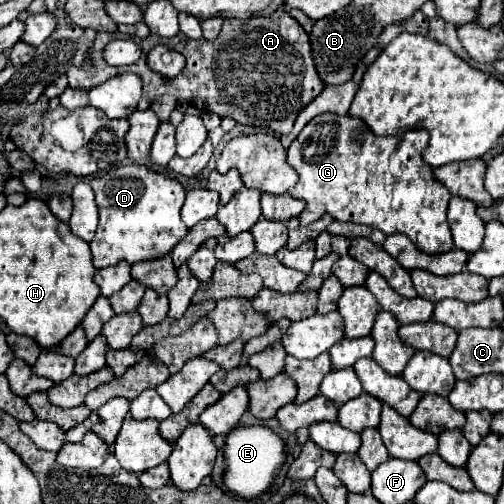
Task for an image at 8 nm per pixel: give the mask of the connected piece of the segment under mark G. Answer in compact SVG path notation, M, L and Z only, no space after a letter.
M322 113L314 117L288 147L288 163L298 173L298 183L288 193L306 201L300 213L302 225L310 225L324 213L330 213L338 221L364 223L386 235L404 233L420 251L430 255L454 247L446 223L448 189L436 183L432 167L424 163L414 147L404 147L402 141L394 141L390 147L388 137L372 135L362 119L348 113Z

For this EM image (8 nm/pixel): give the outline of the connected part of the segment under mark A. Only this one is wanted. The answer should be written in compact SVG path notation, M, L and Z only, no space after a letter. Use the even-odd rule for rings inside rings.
M286 11L270 17L224 19L216 41L194 41L180 33L172 39L150 35L148 39L136 41L142 47L142 57L132 67L110 67L102 61L100 51L88 51L88 61L68 71L68 85L88 91L120 71L132 71L142 77L144 97L148 101L156 101L156 97L170 93L202 111L212 111L218 117L232 117L242 125L268 127L282 135L292 131L298 113L324 89L312 61L308 33ZM154 45L168 45L186 57L186 67L178 77L164 79L160 73L148 71L146 55Z

